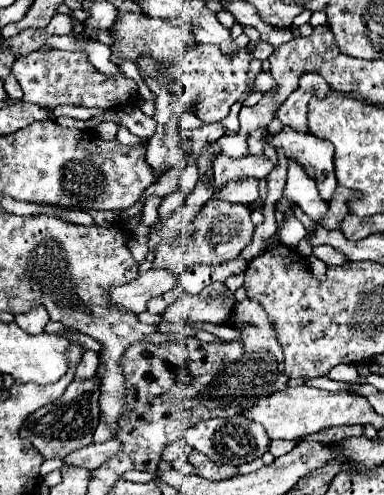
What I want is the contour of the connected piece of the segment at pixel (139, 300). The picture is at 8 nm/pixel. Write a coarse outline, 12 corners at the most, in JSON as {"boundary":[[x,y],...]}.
{"boundary":[[149,269],[111,287],[109,303],[139,315],[179,277]]}

